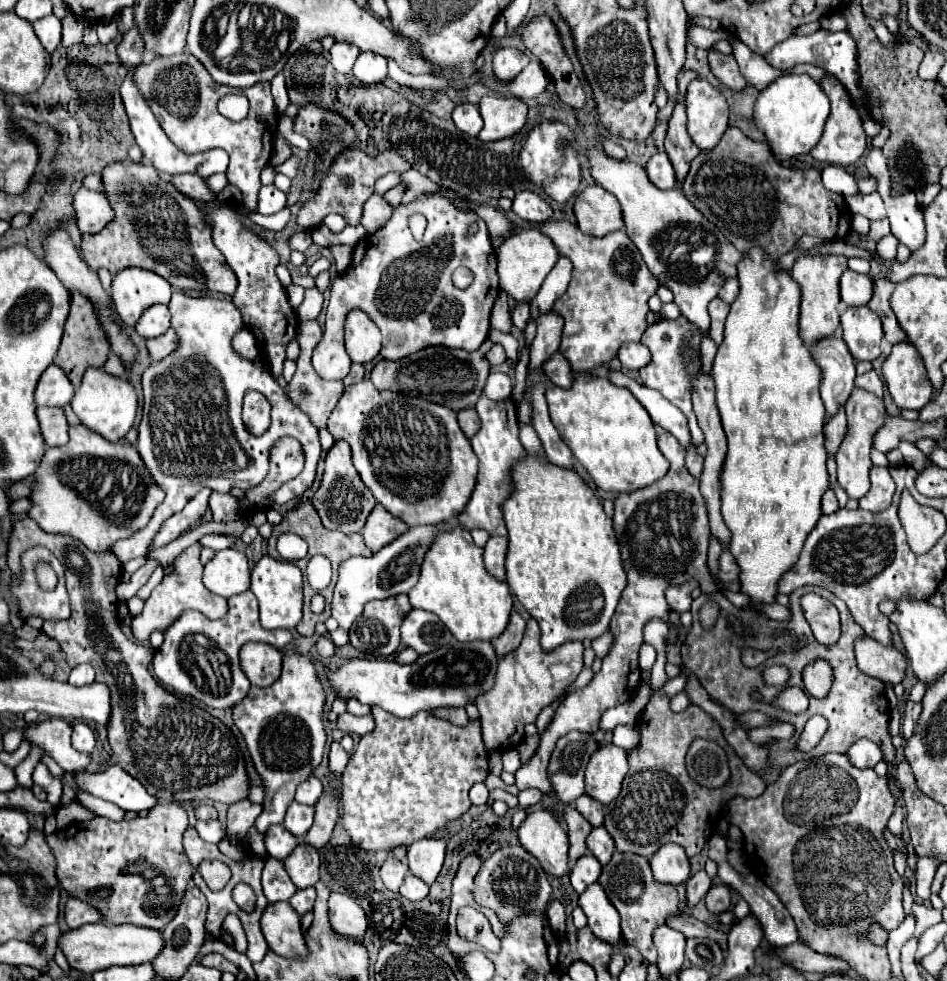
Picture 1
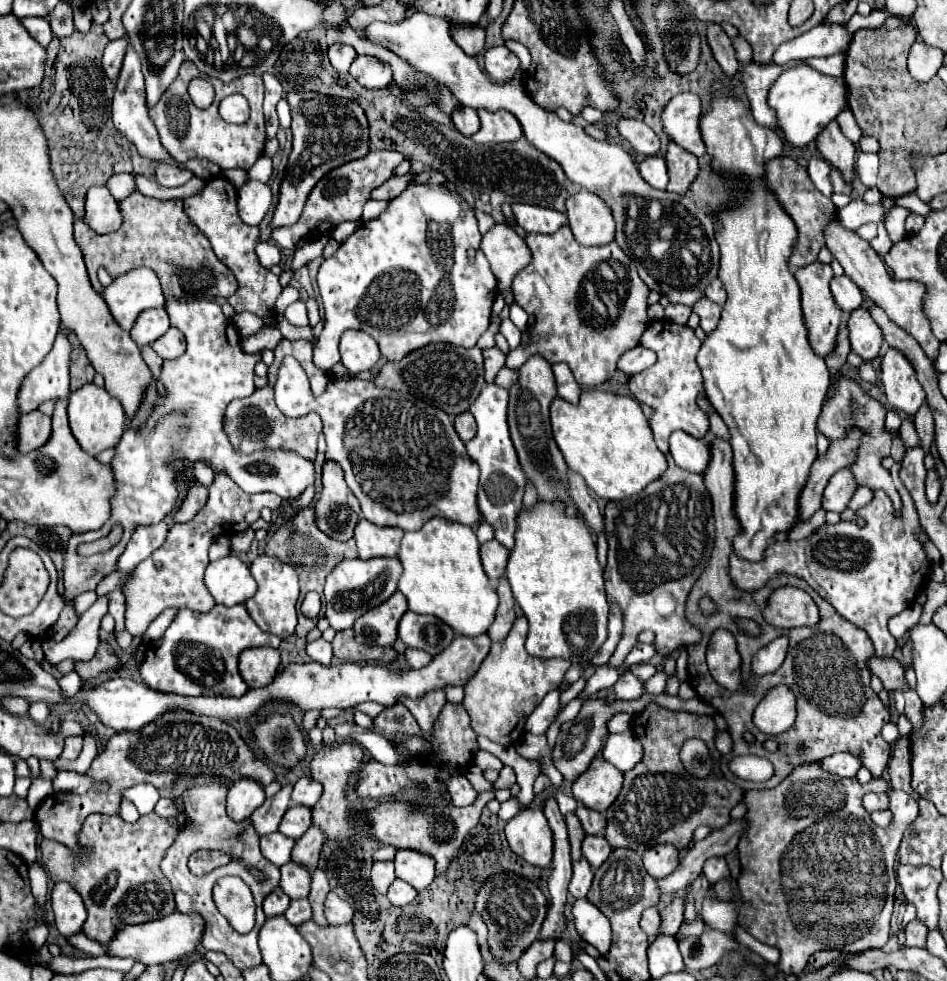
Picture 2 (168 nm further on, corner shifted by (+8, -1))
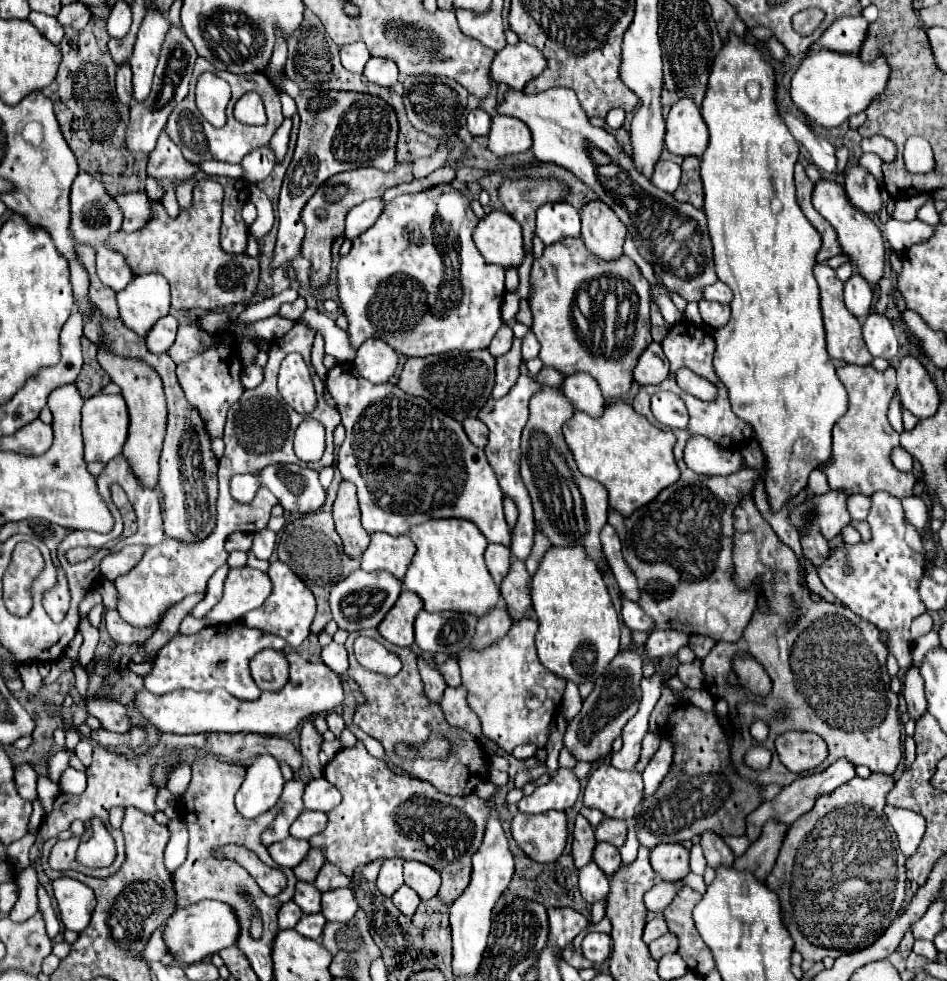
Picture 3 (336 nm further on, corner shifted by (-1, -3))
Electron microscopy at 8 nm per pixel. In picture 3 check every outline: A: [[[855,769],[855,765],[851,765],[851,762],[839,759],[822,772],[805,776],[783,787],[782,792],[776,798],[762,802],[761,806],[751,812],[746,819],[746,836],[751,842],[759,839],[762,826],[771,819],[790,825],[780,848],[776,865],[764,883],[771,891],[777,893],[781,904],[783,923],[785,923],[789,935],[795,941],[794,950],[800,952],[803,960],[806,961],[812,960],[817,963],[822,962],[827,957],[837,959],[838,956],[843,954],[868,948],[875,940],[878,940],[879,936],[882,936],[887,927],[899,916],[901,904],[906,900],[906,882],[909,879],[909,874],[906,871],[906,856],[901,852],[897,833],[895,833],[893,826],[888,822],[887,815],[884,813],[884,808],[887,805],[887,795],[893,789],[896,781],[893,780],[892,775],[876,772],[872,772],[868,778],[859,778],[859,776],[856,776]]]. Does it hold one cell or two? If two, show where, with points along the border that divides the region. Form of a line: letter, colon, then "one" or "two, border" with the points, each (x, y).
A: two, border (855, 774), (830, 794), (822, 795), (814, 803), (813, 807), (799, 816), (790, 825)

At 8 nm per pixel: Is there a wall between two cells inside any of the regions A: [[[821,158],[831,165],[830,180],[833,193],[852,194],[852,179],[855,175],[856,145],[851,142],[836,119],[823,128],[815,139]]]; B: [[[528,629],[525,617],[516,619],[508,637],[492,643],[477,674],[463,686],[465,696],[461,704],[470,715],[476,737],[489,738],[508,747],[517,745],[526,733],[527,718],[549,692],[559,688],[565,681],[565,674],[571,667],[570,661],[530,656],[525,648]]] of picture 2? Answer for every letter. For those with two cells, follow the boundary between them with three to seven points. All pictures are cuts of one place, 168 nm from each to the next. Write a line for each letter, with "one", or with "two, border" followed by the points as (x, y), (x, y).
A: two, border (831, 167), (834, 166), (850, 182)
B: one

